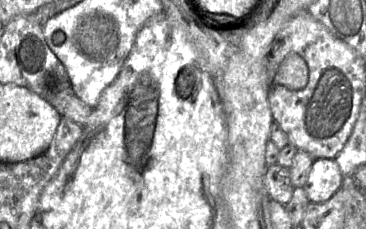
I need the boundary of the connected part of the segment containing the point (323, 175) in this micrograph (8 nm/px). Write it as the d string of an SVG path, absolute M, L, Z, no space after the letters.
M315 158L304 190L309 202L328 201L343 185L344 176L339 165L331 158Z

